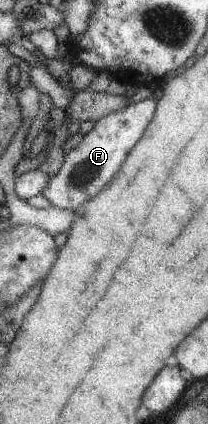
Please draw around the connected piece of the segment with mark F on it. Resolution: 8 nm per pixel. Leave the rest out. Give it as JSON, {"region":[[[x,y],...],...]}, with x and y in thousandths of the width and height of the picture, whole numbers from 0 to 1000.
{"region":[[[692,233],[466,283],[433,311],[394,323],[394,333],[303,366],[288,399],[240,417],[197,453],[240,486],[356,498],[510,443],[567,399],[582,399],[596,370],[673,330],[740,269],[745,250],[740,233]]]}

